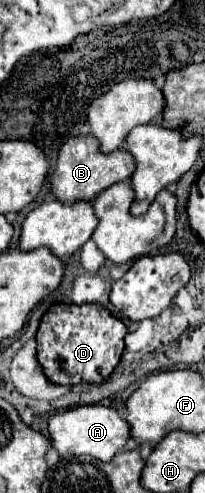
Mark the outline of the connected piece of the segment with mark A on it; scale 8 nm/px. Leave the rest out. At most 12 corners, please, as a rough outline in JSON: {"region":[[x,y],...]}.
{"region":[[104,405],[58,411],[48,421],[60,457],[110,461],[130,439]]}

